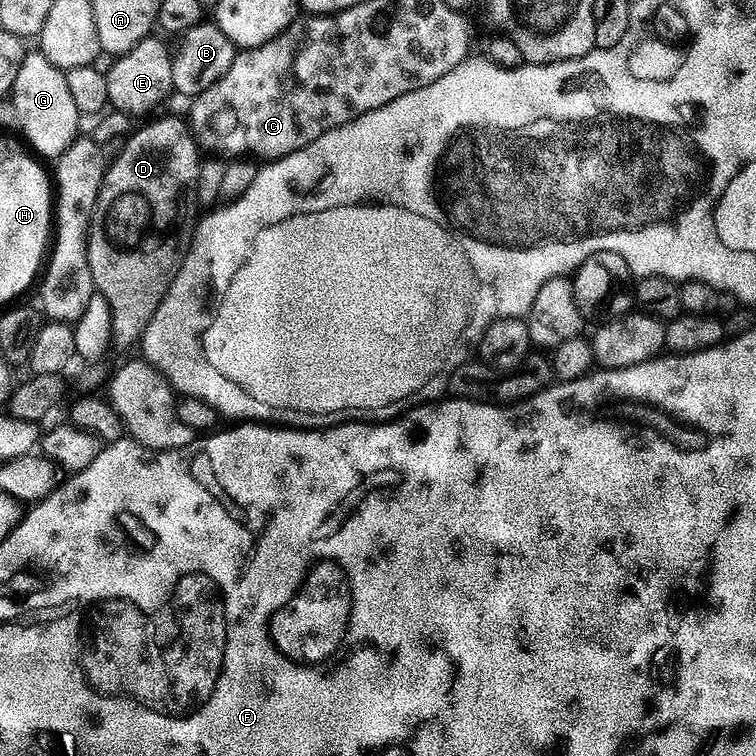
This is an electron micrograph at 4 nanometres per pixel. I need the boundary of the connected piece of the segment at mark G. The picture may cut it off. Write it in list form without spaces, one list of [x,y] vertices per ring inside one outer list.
[[[32,50],[25,55],[22,66],[18,66],[18,78],[14,78],[10,103],[14,110],[18,110],[19,131],[24,132],[27,147],[40,158],[59,158],[78,138],[76,131],[80,128],[82,114],[78,106],[74,106],[64,74],[65,69],[54,66],[54,62],[46,59],[39,50]]]

